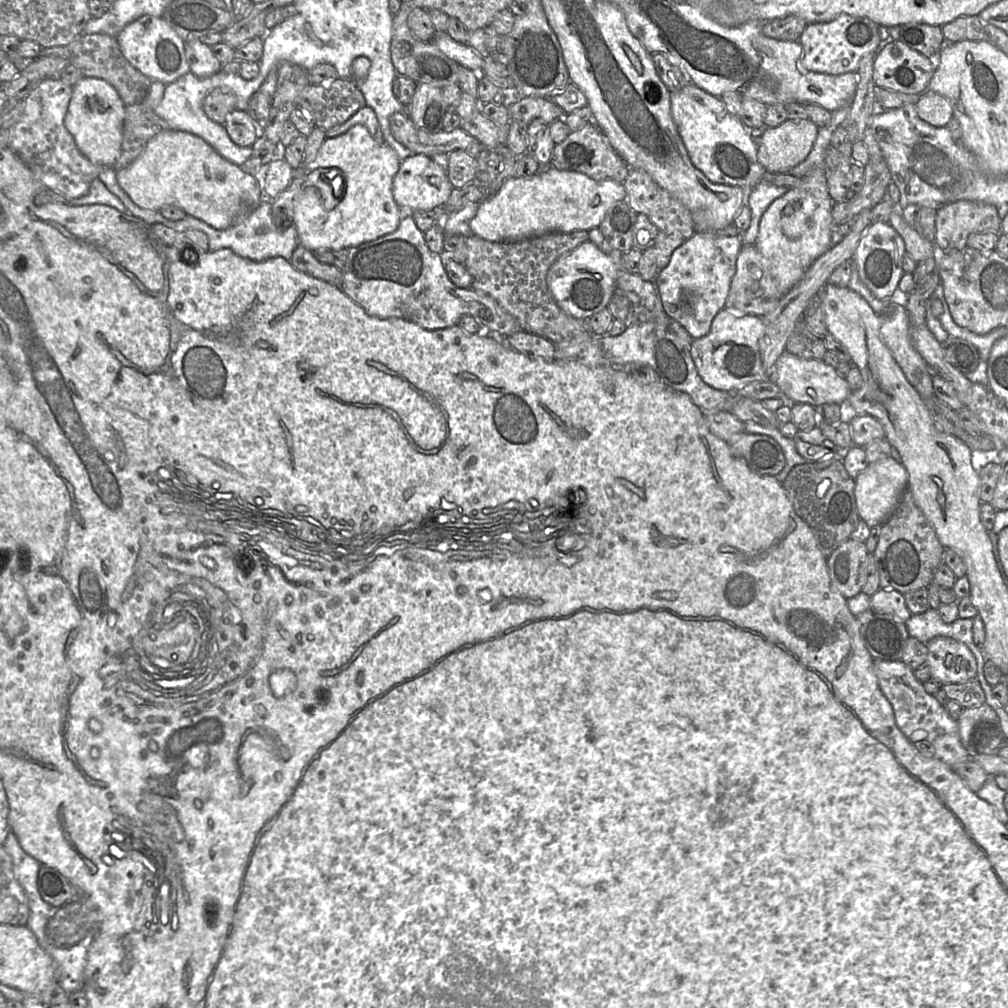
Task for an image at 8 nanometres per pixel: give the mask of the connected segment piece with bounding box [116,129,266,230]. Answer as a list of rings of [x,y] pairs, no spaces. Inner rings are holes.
[[[167,129],[155,135],[131,164],[116,173],[120,187],[138,207],[159,210],[162,206],[174,205],[186,215],[218,230],[229,228],[266,198],[263,197],[262,175],[254,177],[243,172],[239,166],[225,160],[202,138],[179,130]]]

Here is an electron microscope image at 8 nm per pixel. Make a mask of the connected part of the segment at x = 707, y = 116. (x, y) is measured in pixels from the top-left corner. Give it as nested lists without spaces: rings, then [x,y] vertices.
[[[692,83],[681,90],[671,92],[671,114],[691,162],[711,182],[753,188],[761,181],[766,171],[757,159],[757,142],[750,135],[752,128],[746,127],[740,118],[731,115],[719,97]]]

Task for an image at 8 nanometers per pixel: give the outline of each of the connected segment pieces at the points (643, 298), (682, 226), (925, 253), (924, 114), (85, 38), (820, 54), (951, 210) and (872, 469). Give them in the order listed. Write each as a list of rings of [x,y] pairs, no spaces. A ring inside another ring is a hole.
[[[623,269],[607,308],[614,319],[621,320],[627,327],[648,322],[664,310],[655,283]]]
[[[631,169],[622,183],[630,207],[637,213],[645,214],[659,231],[671,236],[689,239],[695,234],[692,213],[679,200],[661,188],[651,176],[641,169]]]
[[[892,202],[892,211],[888,223],[902,237],[905,243],[906,253],[918,264],[930,258],[934,258],[933,243],[924,239],[911,228],[902,217],[902,207]]]
[[[932,90],[920,94],[915,107],[919,117],[935,127],[945,127],[953,117],[951,102]]]
[[[79,34],[68,45],[68,62],[77,67],[83,76],[100,78],[117,91],[125,105],[141,103],[145,98],[151,79],[133,67],[123,56],[115,38],[106,34]]]
[[[841,14],[829,22],[807,24],[799,42],[803,48],[802,66],[808,71],[830,75],[857,72],[860,60],[870,53],[876,53],[882,46],[880,27],[877,23],[867,17],[849,14]]]
[[[960,200],[941,206],[936,213],[935,243],[943,252],[967,247],[967,238],[972,233],[1000,232],[1002,220],[994,205],[980,201]]]
[[[891,456],[870,463],[855,480],[854,495],[860,519],[870,528],[880,528],[895,512],[908,487],[908,473],[903,464]]]

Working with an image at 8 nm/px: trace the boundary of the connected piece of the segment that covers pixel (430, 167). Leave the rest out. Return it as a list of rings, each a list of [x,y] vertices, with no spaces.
[[[412,154],[402,160],[392,185],[394,200],[404,212],[443,209],[452,189],[446,172],[431,157],[424,154]]]

